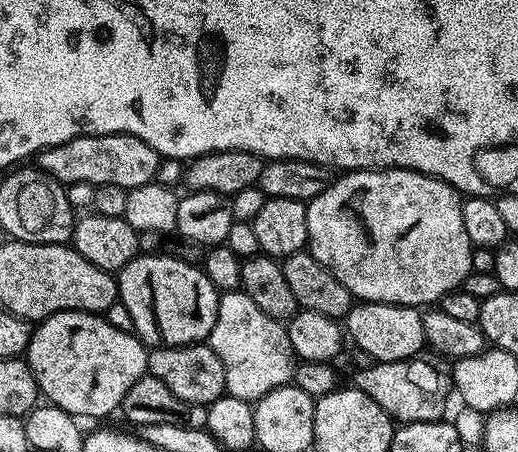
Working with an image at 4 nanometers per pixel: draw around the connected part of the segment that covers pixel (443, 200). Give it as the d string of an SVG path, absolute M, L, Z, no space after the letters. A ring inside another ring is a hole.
M381 168L379 170L352 170L341 180L333 179L322 194L307 201L308 214L308 242L307 251L312 253L314 259L322 262L346 290L352 292L357 301L370 304L407 304L409 306L432 306L440 301L446 293L455 292L464 283L464 279L472 273L472 243L466 234L466 225L462 222L462 196L452 185L433 176L421 172L411 172L409 168Z

